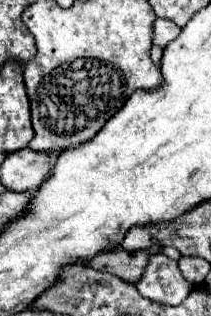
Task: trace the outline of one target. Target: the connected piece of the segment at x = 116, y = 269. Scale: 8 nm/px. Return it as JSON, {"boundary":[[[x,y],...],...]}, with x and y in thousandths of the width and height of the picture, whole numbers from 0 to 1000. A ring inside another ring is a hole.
{"boundary":[[[555,782],[545,794],[498,794],[479,807],[460,807],[450,820],[412,826],[412,839],[431,839],[460,858],[507,858],[602,896],[649,896],[706,832],[706,813],[735,807],[754,794],[754,782],[716,782],[687,794],[592,794],[573,782]]]}

